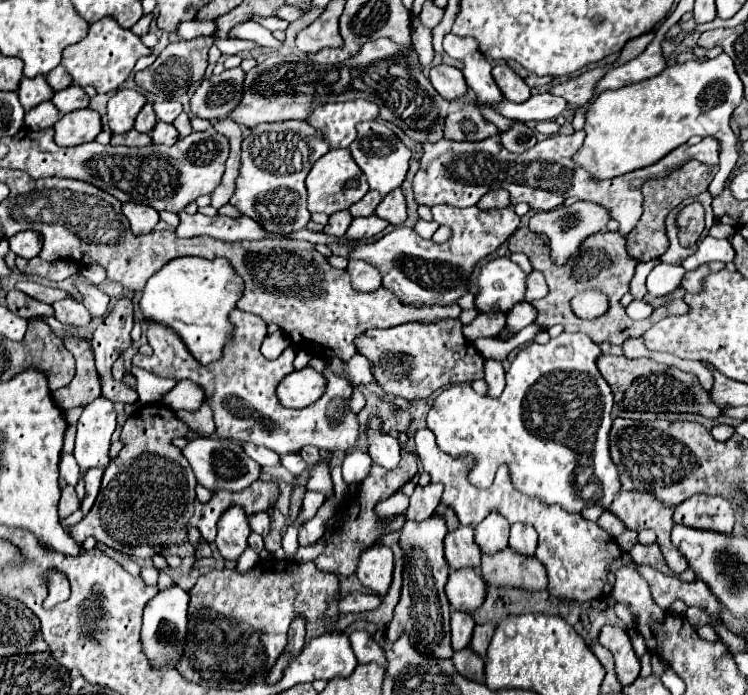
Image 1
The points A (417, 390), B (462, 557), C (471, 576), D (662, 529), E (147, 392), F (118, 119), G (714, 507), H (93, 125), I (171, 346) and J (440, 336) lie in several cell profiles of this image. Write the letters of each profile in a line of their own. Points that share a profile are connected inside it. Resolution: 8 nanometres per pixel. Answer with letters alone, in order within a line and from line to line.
A J
B
C
D
E
F
G
H
I

